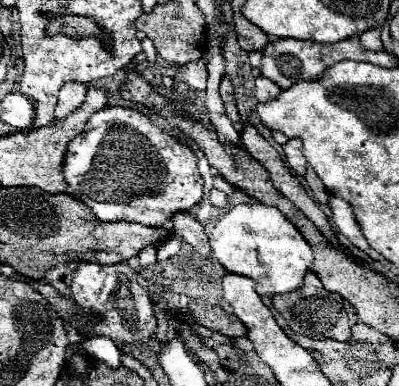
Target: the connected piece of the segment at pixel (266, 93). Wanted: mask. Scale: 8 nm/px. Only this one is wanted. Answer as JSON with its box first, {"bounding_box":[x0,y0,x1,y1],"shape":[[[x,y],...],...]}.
{"bounding_box":[256,76,280,102],"shape":[[[264,76],[256,78],[256,100],[258,102],[268,102],[268,100],[276,98],[278,94],[280,94],[280,88],[272,80],[268,80]]]}

